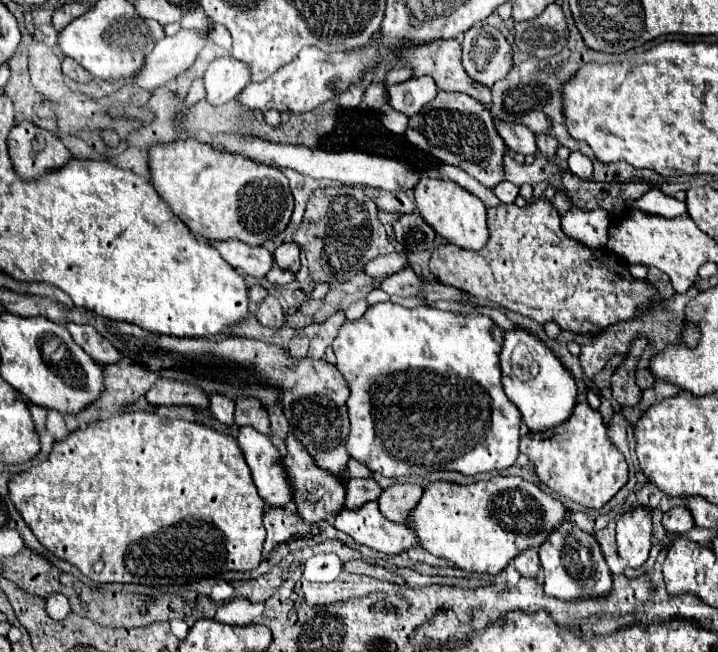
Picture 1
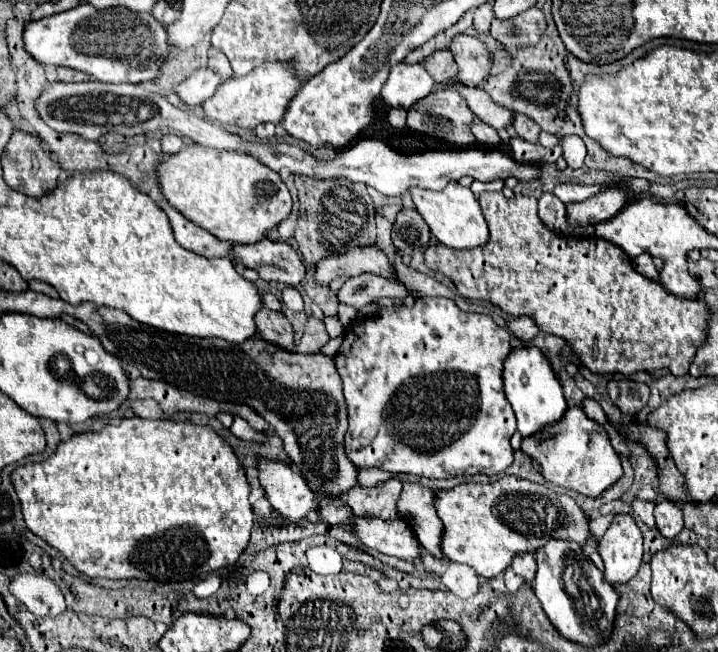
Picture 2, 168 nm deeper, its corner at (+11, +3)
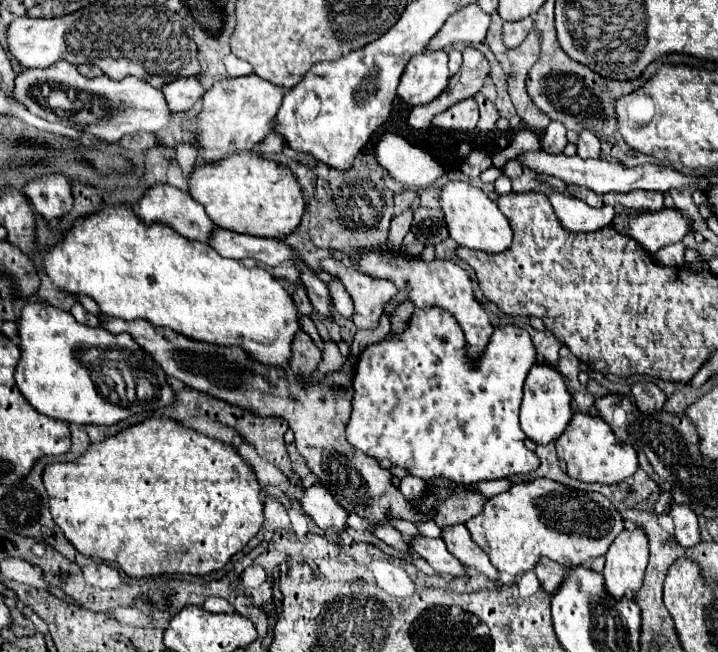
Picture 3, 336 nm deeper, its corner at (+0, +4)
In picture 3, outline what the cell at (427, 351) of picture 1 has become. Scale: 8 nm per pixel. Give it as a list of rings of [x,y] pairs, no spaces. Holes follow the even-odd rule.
[[[424,308],[424,312],[414,312],[410,316],[402,334],[386,336],[386,340],[362,352],[356,364],[352,414],[346,426],[346,438],[356,450],[374,458],[386,458],[394,466],[426,482],[432,478],[446,478],[468,486],[482,480],[534,472],[540,460],[524,446],[526,436],[518,424],[518,408],[524,380],[536,362],[536,348],[526,330],[520,332],[516,326],[498,326],[488,342],[484,360],[480,360],[480,368],[468,372],[468,364],[464,364],[464,336],[460,336],[456,320],[438,308]]]

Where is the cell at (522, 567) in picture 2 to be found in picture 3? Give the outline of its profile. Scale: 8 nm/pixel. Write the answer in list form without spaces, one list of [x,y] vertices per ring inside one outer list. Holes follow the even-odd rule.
[[[540,560],[540,564],[536,564],[534,572],[536,572],[538,580],[542,582],[542,588],[548,594],[554,594],[560,588],[560,584],[564,582],[564,578],[566,578],[564,568],[560,568],[560,564],[556,564],[552,560]]]

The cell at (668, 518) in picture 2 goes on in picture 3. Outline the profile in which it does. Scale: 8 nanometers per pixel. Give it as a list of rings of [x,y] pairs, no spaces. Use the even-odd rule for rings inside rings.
[[[672,504],[672,518],[676,526],[676,540],[682,548],[692,548],[700,544],[700,528],[698,518],[690,508],[684,508],[680,504]]]

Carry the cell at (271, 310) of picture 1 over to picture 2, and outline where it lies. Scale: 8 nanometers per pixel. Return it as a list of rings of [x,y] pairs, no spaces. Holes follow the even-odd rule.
[[[261,307],[255,315],[257,323],[257,335],[265,341],[273,341],[275,345],[281,345],[289,351],[293,351],[293,329],[287,317],[279,311],[271,311],[267,307]]]

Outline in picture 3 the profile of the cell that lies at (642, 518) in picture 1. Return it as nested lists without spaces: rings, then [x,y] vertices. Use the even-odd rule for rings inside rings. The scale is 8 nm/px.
[[[642,528],[624,530],[610,544],[602,570],[606,592],[616,598],[632,598],[640,590],[648,564],[648,538]]]

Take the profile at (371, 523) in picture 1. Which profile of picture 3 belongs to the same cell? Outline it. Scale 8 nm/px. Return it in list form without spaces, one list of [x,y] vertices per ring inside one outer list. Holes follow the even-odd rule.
[[[420,536],[420,538],[410,540],[410,548],[416,554],[420,554],[438,574],[448,574],[448,576],[456,576],[456,578],[468,574],[466,566],[448,552],[444,540],[440,540],[440,538],[434,540],[434,538]]]

